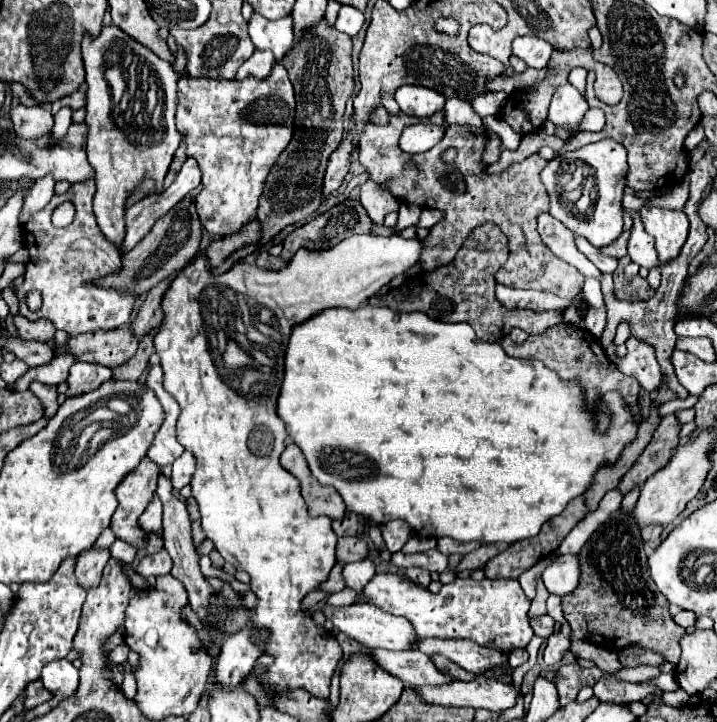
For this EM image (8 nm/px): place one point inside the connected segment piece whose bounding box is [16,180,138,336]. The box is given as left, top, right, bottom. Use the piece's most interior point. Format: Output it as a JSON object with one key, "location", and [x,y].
{"location":[72,257]}

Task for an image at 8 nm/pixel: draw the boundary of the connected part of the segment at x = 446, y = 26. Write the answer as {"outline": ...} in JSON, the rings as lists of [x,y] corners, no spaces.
{"outline":[[[441,18],[436,22],[434,30],[442,32],[442,34],[448,34],[448,36],[458,36],[459,24],[453,18]]]}

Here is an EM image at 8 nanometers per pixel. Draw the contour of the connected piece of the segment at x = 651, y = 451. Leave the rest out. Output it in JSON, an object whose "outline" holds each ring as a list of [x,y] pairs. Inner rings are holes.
{"outline":[[[668,414],[662,418],[662,422],[652,438],[652,444],[648,444],[648,448],[642,452],[638,462],[626,474],[626,478],[622,478],[620,490],[624,494],[628,490],[632,490],[634,486],[644,484],[654,472],[658,472],[660,468],[664,468],[668,464],[674,448],[678,446],[680,428],[682,428],[682,424],[678,422],[676,414]]]}

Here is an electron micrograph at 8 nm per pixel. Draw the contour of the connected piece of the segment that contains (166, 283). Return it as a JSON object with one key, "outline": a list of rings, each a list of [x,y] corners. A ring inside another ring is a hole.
{"outline":[[[178,272],[170,274],[168,278],[164,278],[158,286],[154,286],[148,292],[148,296],[146,296],[146,300],[144,300],[138,316],[136,316],[136,320],[132,322],[132,330],[134,330],[134,334],[138,338],[144,336],[146,332],[150,332],[154,326],[158,326],[158,322],[162,322],[162,318],[164,318],[164,314],[162,314],[162,298],[164,298],[166,290],[170,288],[170,282],[172,282],[172,278],[176,274]]]}

